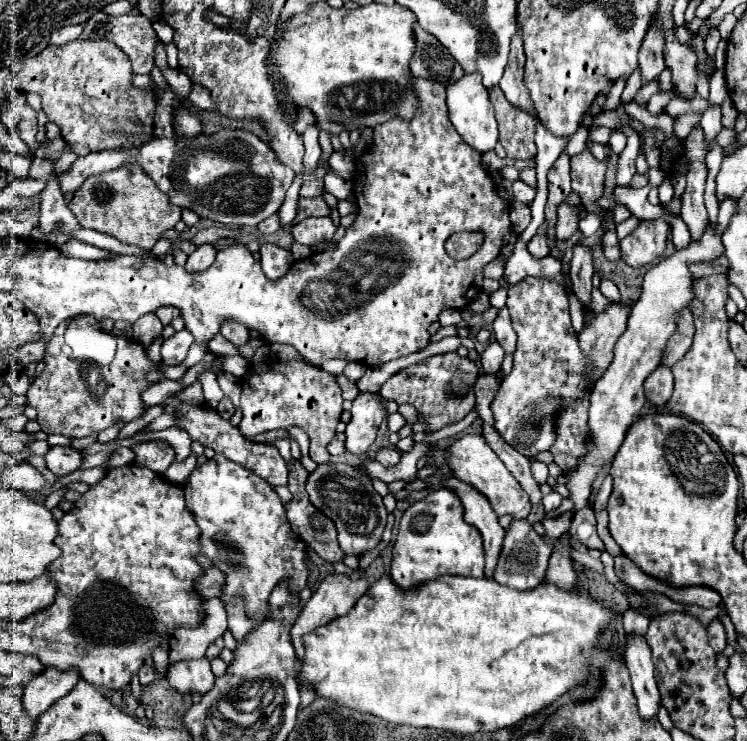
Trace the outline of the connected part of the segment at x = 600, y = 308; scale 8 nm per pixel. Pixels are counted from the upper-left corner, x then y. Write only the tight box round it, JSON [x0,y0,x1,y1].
[590,288,610,312]

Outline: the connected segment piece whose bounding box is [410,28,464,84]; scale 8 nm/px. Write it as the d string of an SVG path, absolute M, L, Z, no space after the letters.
M416 28L416 52L412 56L410 70L414 76L440 80L442 84L452 84L464 74L450 52L432 34L420 28Z

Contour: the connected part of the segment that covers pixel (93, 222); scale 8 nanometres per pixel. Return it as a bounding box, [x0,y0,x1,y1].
[70,166,182,248]

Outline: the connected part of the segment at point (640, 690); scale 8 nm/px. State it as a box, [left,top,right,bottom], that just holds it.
[624,634,660,718]

